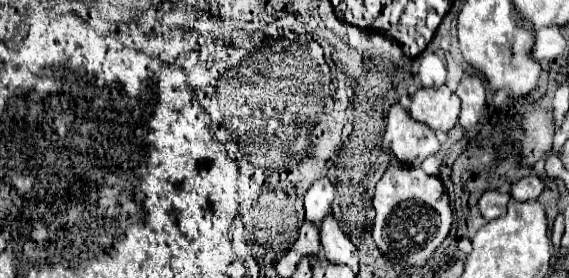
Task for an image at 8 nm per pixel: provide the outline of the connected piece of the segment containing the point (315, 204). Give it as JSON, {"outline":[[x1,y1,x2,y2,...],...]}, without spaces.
{"outline":[[330,176,318,178,310,190,306,192,304,198,304,208,306,208,306,220,312,220,316,226,324,220,324,216,330,212,330,204,334,200,336,188,330,182]]}

